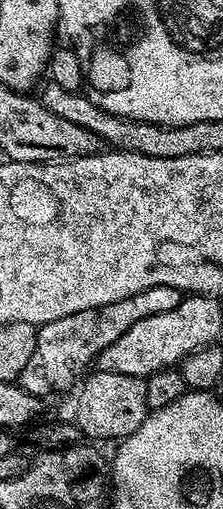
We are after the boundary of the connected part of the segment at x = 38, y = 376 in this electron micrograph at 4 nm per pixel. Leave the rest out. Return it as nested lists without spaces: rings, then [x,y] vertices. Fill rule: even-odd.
[[[158,284],[149,290],[141,290],[141,294],[121,298],[121,302],[77,310],[77,314],[65,314],[65,318],[57,318],[57,322],[42,325],[37,331],[37,346],[25,370],[21,370],[17,383],[29,394],[40,398],[48,398],[54,392],[67,392],[71,387],[72,391],[88,375],[101,352],[117,338],[121,338],[121,334],[125,334],[133,322],[141,322],[141,318],[153,318],[153,314],[165,314],[174,310],[183,297],[184,293],[178,292],[173,286]]]

